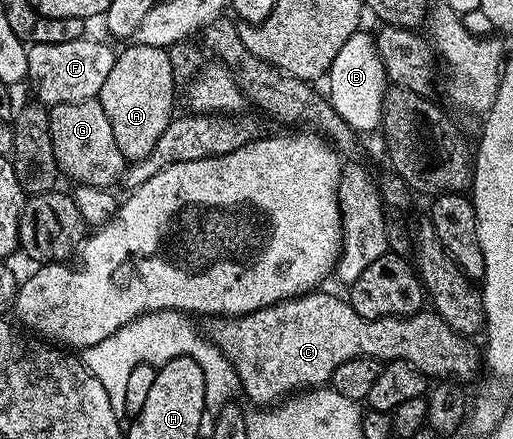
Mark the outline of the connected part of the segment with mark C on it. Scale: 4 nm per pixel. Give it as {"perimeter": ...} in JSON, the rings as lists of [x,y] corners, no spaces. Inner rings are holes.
{"perimeter":[[[304,294],[273,304],[270,308],[259,308],[244,315],[242,319],[220,319],[223,321],[215,328],[214,343],[218,344],[224,356],[231,361],[238,383],[247,391],[247,396],[253,403],[271,406],[296,390],[326,385],[337,366],[356,358],[374,358],[379,362],[406,362],[428,377],[439,376],[435,378],[463,378],[459,376],[465,375],[467,368],[475,364],[474,350],[459,337],[460,333],[456,329],[449,327],[434,311],[419,310],[402,318],[367,320],[357,314],[346,299],[315,295],[319,294]]]}

